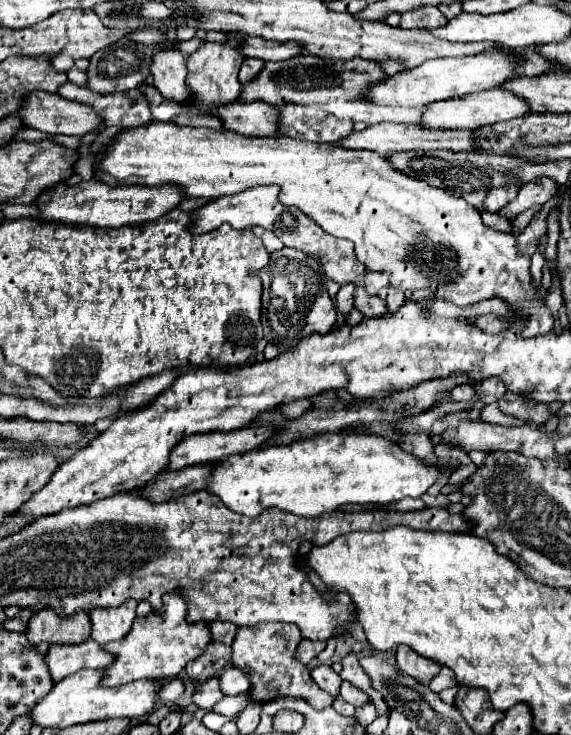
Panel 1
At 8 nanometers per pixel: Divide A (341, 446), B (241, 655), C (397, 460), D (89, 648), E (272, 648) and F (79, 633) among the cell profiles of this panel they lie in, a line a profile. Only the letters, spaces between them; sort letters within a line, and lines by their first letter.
A C
B E
D
F

